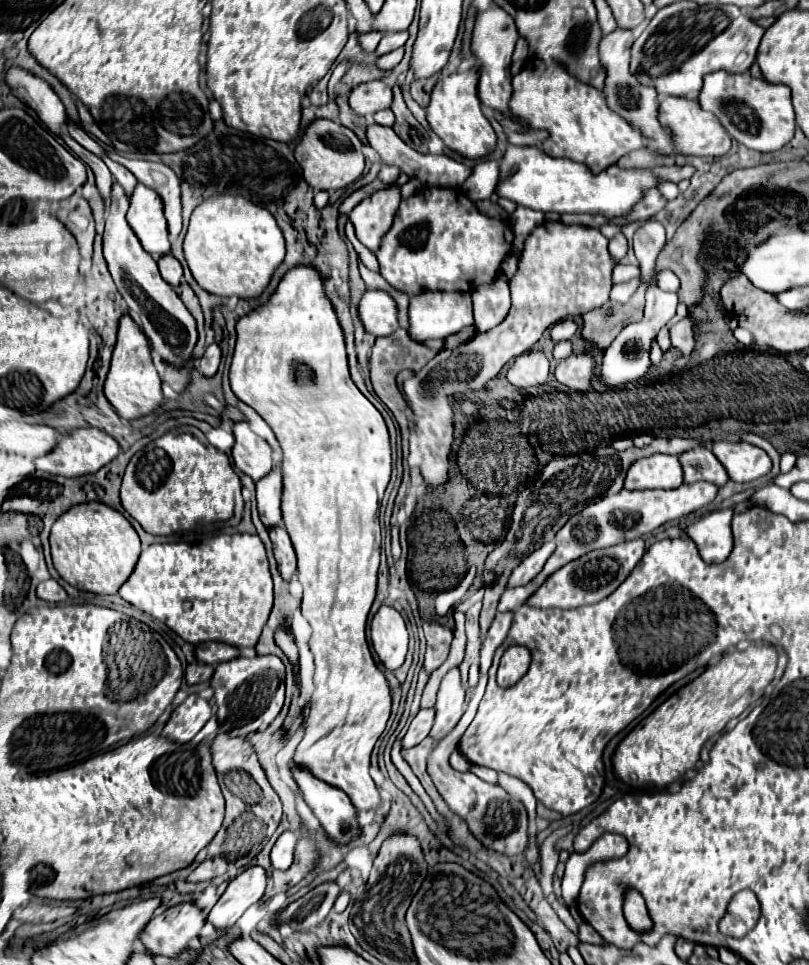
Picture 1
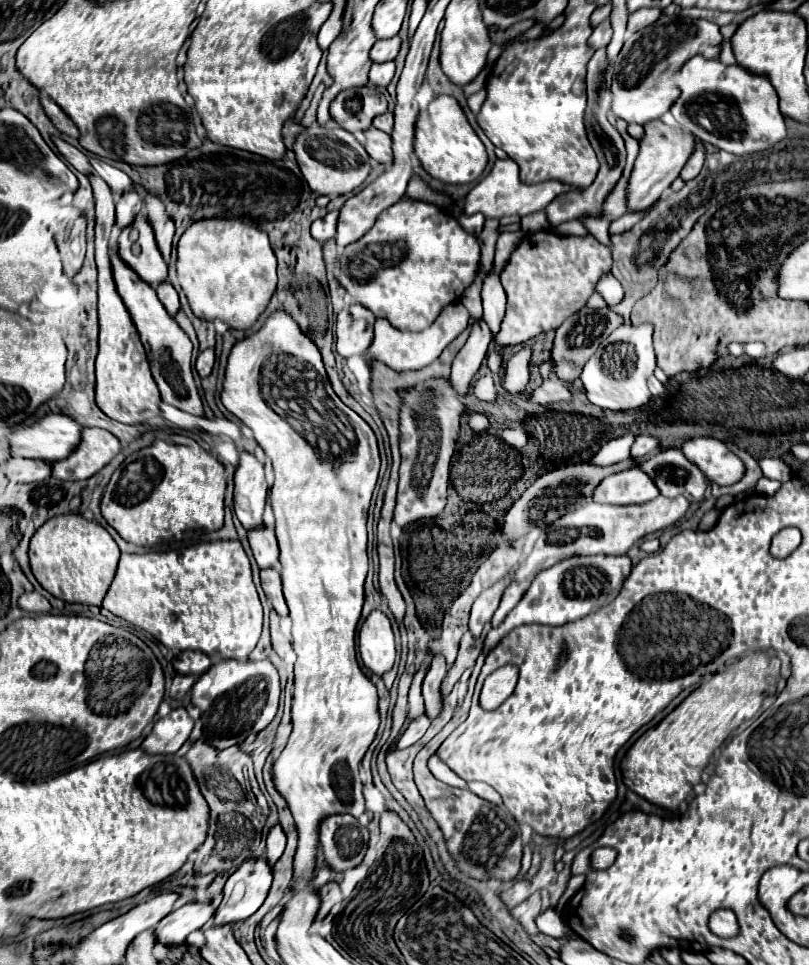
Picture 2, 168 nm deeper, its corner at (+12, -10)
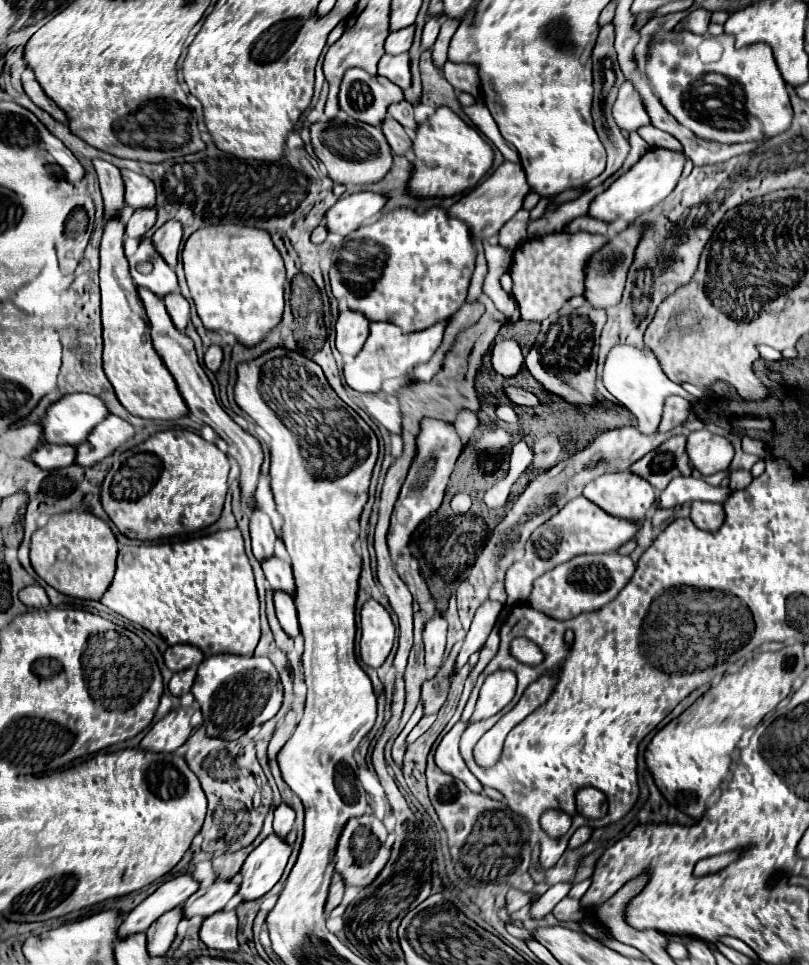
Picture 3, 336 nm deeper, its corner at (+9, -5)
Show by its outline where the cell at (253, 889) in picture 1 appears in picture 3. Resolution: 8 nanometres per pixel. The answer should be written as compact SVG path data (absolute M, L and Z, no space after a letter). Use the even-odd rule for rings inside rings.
M276 834L264 838L260 846L256 846L248 854L240 870L244 880L240 884L238 898L256 900L264 896L268 890L272 890L272 886L280 880L284 872L284 866L290 858L290 850L292 848L286 844L286 840Z

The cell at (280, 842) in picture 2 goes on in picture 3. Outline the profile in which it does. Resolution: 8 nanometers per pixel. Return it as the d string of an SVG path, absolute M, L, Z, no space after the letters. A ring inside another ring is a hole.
M282 802L282 804L274 810L274 832L276 832L278 836L286 836L286 834L292 830L292 826L294 826L294 818L296 818L294 810L292 810L288 804Z

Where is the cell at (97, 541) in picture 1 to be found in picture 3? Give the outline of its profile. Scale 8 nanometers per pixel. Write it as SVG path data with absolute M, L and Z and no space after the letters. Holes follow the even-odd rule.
M66 512L52 516L46 526L38 528L32 534L32 544L30 544L30 560L36 570L36 574L46 580L52 588L66 596L82 598L82 600L100 600L106 588L110 586L114 578L114 568L116 568L116 554L118 554L118 542L110 526L100 520L98 516L90 512Z

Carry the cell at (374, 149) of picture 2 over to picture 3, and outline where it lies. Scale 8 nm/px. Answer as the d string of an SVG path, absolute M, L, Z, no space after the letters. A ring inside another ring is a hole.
M388 116L382 122L382 132L386 132L386 140L390 140L390 146L396 154L406 154L408 146L412 146L410 136L406 134L406 128L402 124L398 124L392 116Z

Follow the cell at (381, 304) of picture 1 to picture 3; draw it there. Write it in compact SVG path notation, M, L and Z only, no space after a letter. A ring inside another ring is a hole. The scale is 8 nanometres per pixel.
M340 310L336 320L336 350L342 356L356 356L362 350L362 344L368 336L368 320L360 312Z

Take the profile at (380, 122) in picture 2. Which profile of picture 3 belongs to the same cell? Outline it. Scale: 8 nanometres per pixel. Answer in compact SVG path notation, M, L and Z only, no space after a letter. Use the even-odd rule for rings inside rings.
M402 100L402 102L398 102L398 104L392 104L390 108L388 108L388 114L392 116L392 118L396 118L402 126L406 126L408 130L416 130L416 120L414 120L414 106L410 104L410 102L406 102L406 100Z

